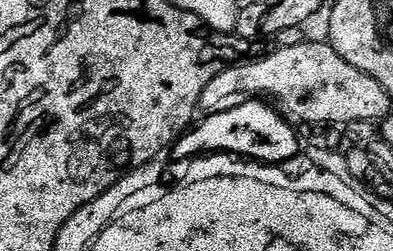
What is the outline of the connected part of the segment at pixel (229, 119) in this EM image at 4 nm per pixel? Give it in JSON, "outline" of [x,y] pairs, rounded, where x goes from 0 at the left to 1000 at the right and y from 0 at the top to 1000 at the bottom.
{"outline":[[[631,394],[608,410],[616,414],[529,462],[509,498],[504,490],[461,538],[433,594],[435,629],[468,641],[494,602],[511,594],[555,594],[557,606],[590,610],[618,602],[682,633],[702,633],[715,610],[733,629],[746,625],[753,586],[735,578],[730,546],[712,538],[712,518],[738,538],[748,522],[743,506],[748,498],[715,446],[707,454],[687,422],[672,414],[679,406],[669,398]]]}

